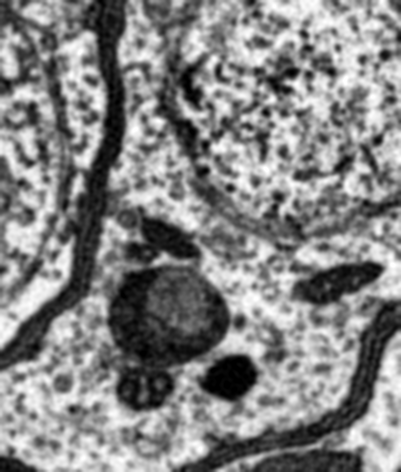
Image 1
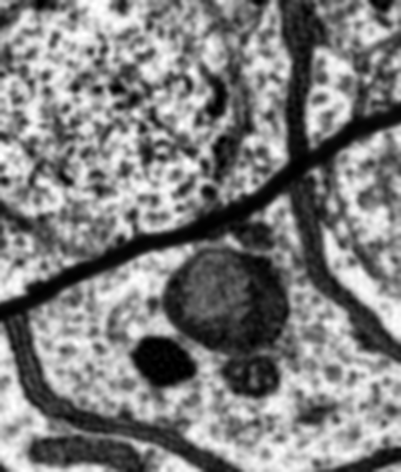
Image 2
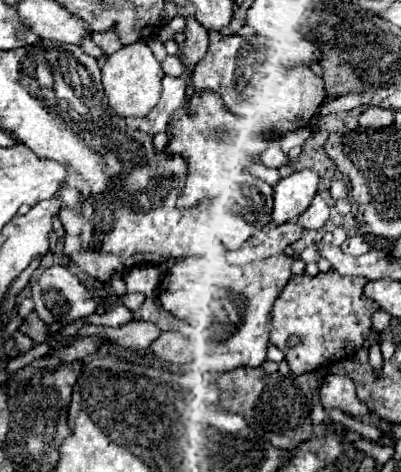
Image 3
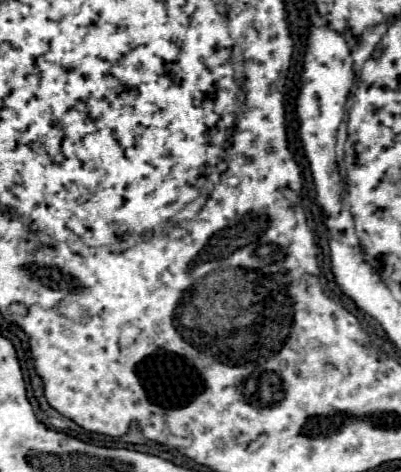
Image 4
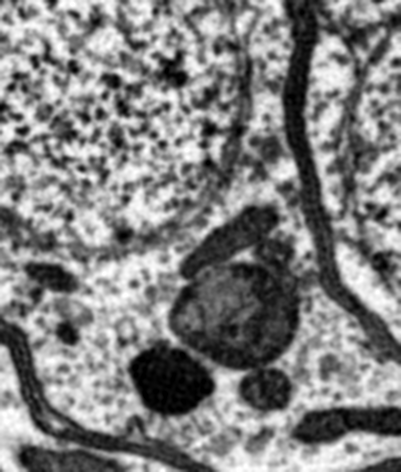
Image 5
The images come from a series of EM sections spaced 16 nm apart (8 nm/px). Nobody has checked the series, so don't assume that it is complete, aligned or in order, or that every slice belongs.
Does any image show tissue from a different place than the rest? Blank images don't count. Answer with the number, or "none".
3

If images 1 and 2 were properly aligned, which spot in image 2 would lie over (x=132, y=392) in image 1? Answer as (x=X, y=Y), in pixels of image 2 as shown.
(x=262, y=380)

